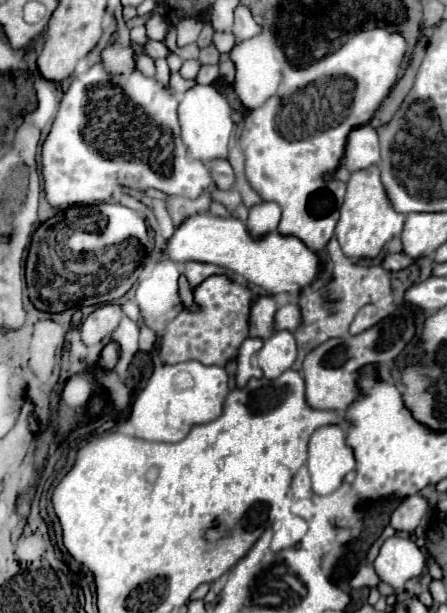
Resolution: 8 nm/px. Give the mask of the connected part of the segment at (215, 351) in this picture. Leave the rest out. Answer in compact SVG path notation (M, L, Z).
M211 276L211 280L205 280L203 284L199 284L199 288L195 288L193 294L201 310L187 312L183 308L175 320L167 322L157 332L161 340L159 360L165 364L197 360L207 366L209 364L225 366L227 360L235 358L241 342L249 336L247 316L249 316L249 306L255 294L247 286L227 280L227 276Z

